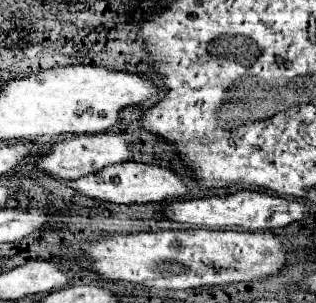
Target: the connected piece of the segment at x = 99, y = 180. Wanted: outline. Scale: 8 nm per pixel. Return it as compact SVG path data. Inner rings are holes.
M123 161L123 163L113 163L97 173L79 177L75 181L67 181L67 187L99 201L109 201L109 203L121 203L121 205L131 205L131 203L159 203L167 199L177 199L187 195L187 187L183 185L181 177L173 173L167 167L155 167L155 165L145 165L145 163L133 163L133 161Z

